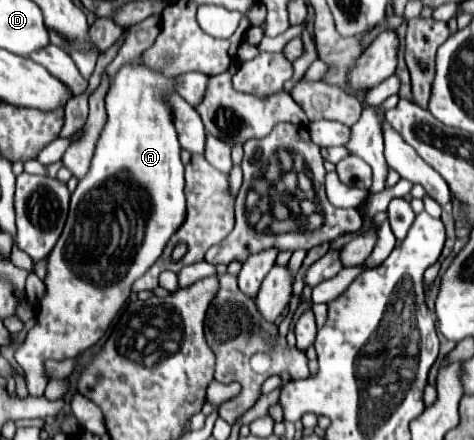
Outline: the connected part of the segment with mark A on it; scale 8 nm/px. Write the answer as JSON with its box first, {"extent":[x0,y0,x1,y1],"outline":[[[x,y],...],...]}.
{"extent":[16,57,184,397],"outline":[[[142,57],[126,61],[110,81],[110,91],[106,95],[108,121],[96,143],[90,171],[78,181],[78,187],[72,193],[66,227],[48,255],[48,275],[44,279],[46,295],[36,315],[38,323],[28,331],[26,341],[16,351],[16,361],[24,369],[24,379],[32,397],[42,397],[46,389],[48,377],[44,373],[44,361],[76,357],[92,347],[106,333],[108,325],[128,299],[132,283],[156,263],[168,239],[184,221],[182,149],[174,127],[174,111],[166,101],[168,95],[178,93],[178,81],[178,75],[168,77],[162,69],[146,65]]]}

